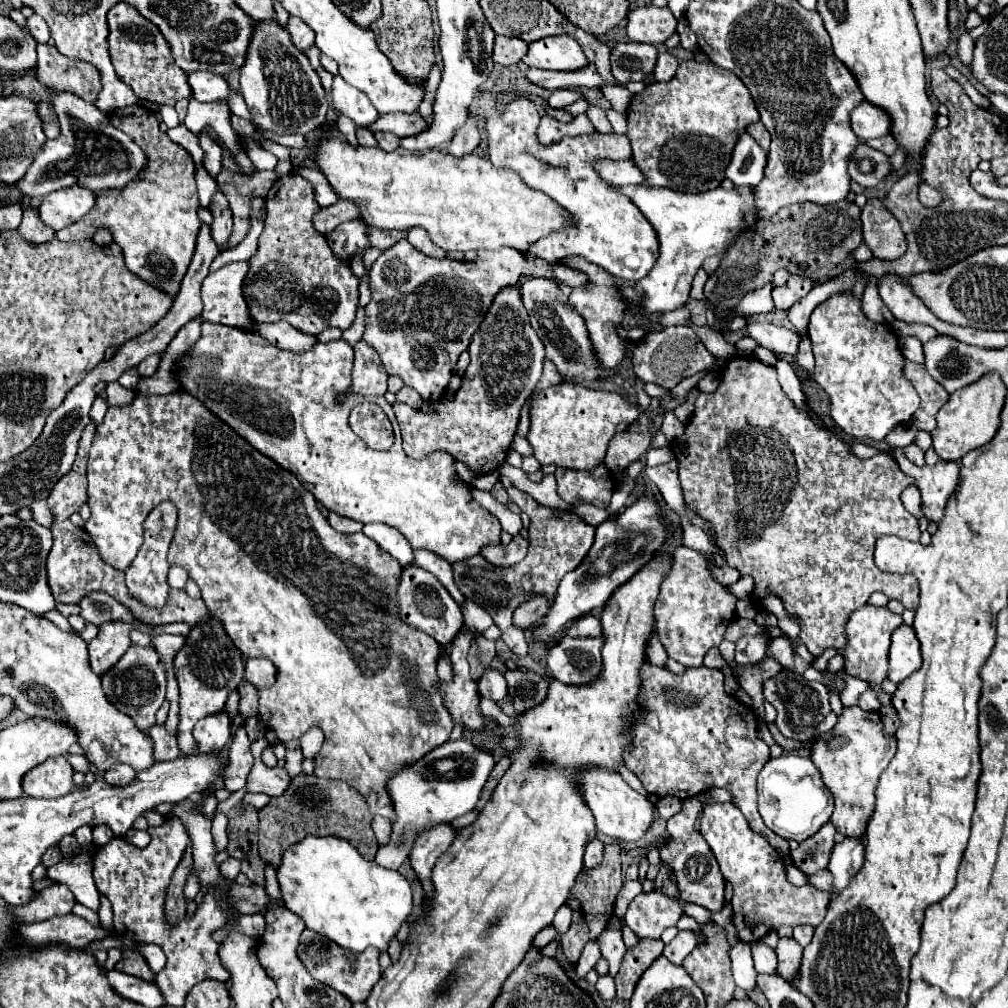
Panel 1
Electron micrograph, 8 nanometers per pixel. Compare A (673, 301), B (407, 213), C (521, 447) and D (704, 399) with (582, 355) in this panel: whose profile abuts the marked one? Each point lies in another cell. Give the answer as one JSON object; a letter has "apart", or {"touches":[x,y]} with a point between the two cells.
{"A":"apart","B":"apart","C":"apart","D":"apart"}

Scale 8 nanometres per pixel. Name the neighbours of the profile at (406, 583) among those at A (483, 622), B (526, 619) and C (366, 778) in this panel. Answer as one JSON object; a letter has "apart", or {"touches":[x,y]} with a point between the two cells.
{"A":{"touches":[463,616]},"B":"apart","C":{"touches":[404,623]}}

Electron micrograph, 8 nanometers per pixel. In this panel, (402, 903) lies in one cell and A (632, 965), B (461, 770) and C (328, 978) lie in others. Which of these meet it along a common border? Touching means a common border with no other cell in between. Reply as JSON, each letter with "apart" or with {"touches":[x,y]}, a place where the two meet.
{"A":"apart","B":{"touches":[384,866]},"C":{"touches":[344,948]}}

